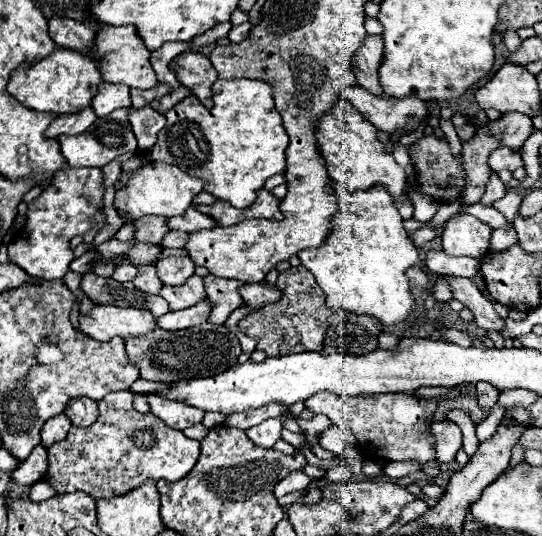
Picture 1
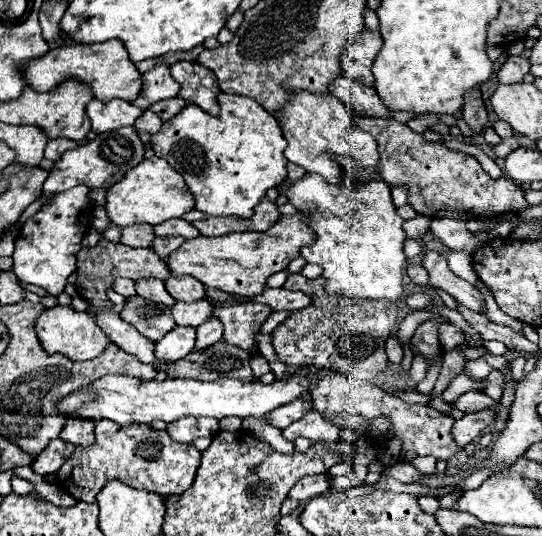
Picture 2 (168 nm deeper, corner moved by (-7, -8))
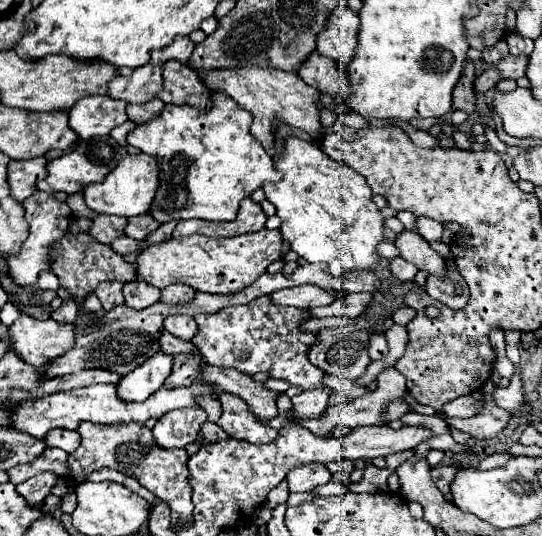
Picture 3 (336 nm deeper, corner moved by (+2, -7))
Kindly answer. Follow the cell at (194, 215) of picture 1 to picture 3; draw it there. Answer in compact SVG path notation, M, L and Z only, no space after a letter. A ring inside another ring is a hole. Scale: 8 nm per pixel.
M138 215L138 219L128 219L126 235L132 239L146 239L158 227L160 223L152 215Z

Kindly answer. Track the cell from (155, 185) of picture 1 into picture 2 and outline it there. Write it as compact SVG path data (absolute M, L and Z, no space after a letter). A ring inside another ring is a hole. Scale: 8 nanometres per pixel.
M151 156L145 158L141 164L137 164L135 168L131 168L131 172L127 172L127 176L121 182L117 182L107 190L105 212L109 220L115 222L119 228L139 224L139 222L147 222L155 226L171 218L181 218L193 208L193 204L195 198L187 190L183 176L179 176L179 172L175 172L167 164L167 160L159 156Z

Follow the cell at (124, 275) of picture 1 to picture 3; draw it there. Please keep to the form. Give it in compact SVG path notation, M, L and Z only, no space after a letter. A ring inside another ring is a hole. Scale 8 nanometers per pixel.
M102 281L96 291L94 291L104 307L104 311L110 311L116 305L124 303L124 295L122 295L122 283L120 281Z

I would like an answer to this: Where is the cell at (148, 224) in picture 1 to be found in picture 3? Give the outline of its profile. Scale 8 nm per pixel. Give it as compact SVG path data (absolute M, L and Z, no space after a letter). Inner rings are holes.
M96 215L94 225L90 227L90 235L94 239L98 239L100 243L112 243L118 237L124 237L124 229L126 229L126 219L122 217L104 217L104 215Z

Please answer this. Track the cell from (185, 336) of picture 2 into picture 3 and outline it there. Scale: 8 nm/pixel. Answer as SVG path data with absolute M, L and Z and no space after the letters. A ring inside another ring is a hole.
M162 349L156 351L142 365L138 365L134 371L122 377L122 381L118 383L118 395L130 401L148 399L158 387L164 385L172 371L172 363L172 355L164 353Z

